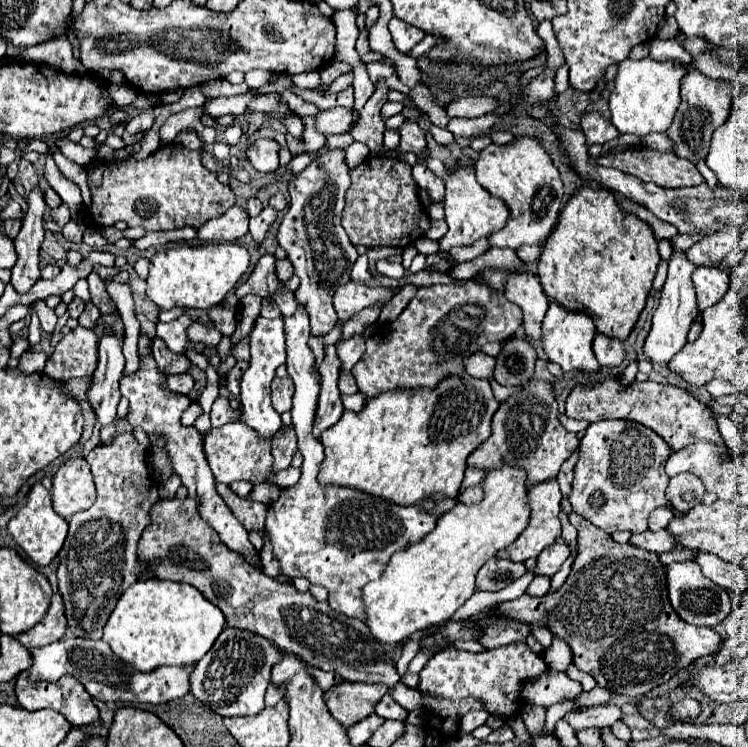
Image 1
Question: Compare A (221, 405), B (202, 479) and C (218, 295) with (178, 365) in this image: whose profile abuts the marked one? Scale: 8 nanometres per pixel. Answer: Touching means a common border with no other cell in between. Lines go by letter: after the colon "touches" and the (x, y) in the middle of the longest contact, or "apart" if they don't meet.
A: apart
B: touches (154, 359)
C: apart

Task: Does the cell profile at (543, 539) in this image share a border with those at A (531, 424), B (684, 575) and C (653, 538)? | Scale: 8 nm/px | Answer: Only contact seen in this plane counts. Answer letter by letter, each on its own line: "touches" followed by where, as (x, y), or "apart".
A: touches (541, 482)
B: apart
C: apart

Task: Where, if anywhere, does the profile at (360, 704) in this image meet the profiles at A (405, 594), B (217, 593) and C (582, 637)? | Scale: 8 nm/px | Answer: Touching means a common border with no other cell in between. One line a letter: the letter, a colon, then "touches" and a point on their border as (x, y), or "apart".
A: apart
B: touches (368, 683)
C: apart

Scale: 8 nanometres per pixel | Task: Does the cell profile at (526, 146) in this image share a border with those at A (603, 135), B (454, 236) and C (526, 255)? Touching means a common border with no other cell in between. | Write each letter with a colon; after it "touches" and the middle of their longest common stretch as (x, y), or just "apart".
A: apart
B: touches (495, 198)
C: touches (528, 244)

